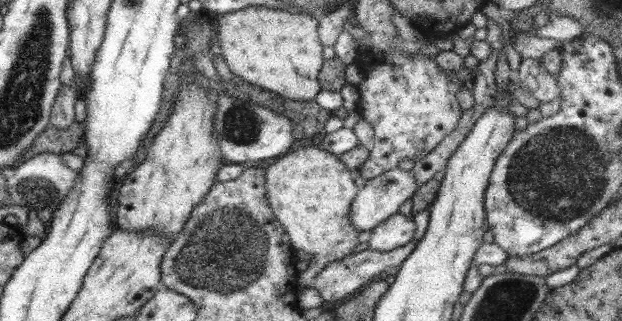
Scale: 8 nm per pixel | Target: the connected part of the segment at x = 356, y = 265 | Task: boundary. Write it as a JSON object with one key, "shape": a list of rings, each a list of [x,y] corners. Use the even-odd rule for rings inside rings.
{"shape":[[[411,241],[395,250],[381,252],[371,248],[361,252],[351,253],[349,256],[330,262],[326,267],[312,280],[309,286],[316,288],[325,302],[337,302],[343,300],[347,294],[357,292],[363,288],[367,282],[373,282],[378,279],[381,272],[389,271],[394,266],[399,266],[413,252],[417,242]]]}

